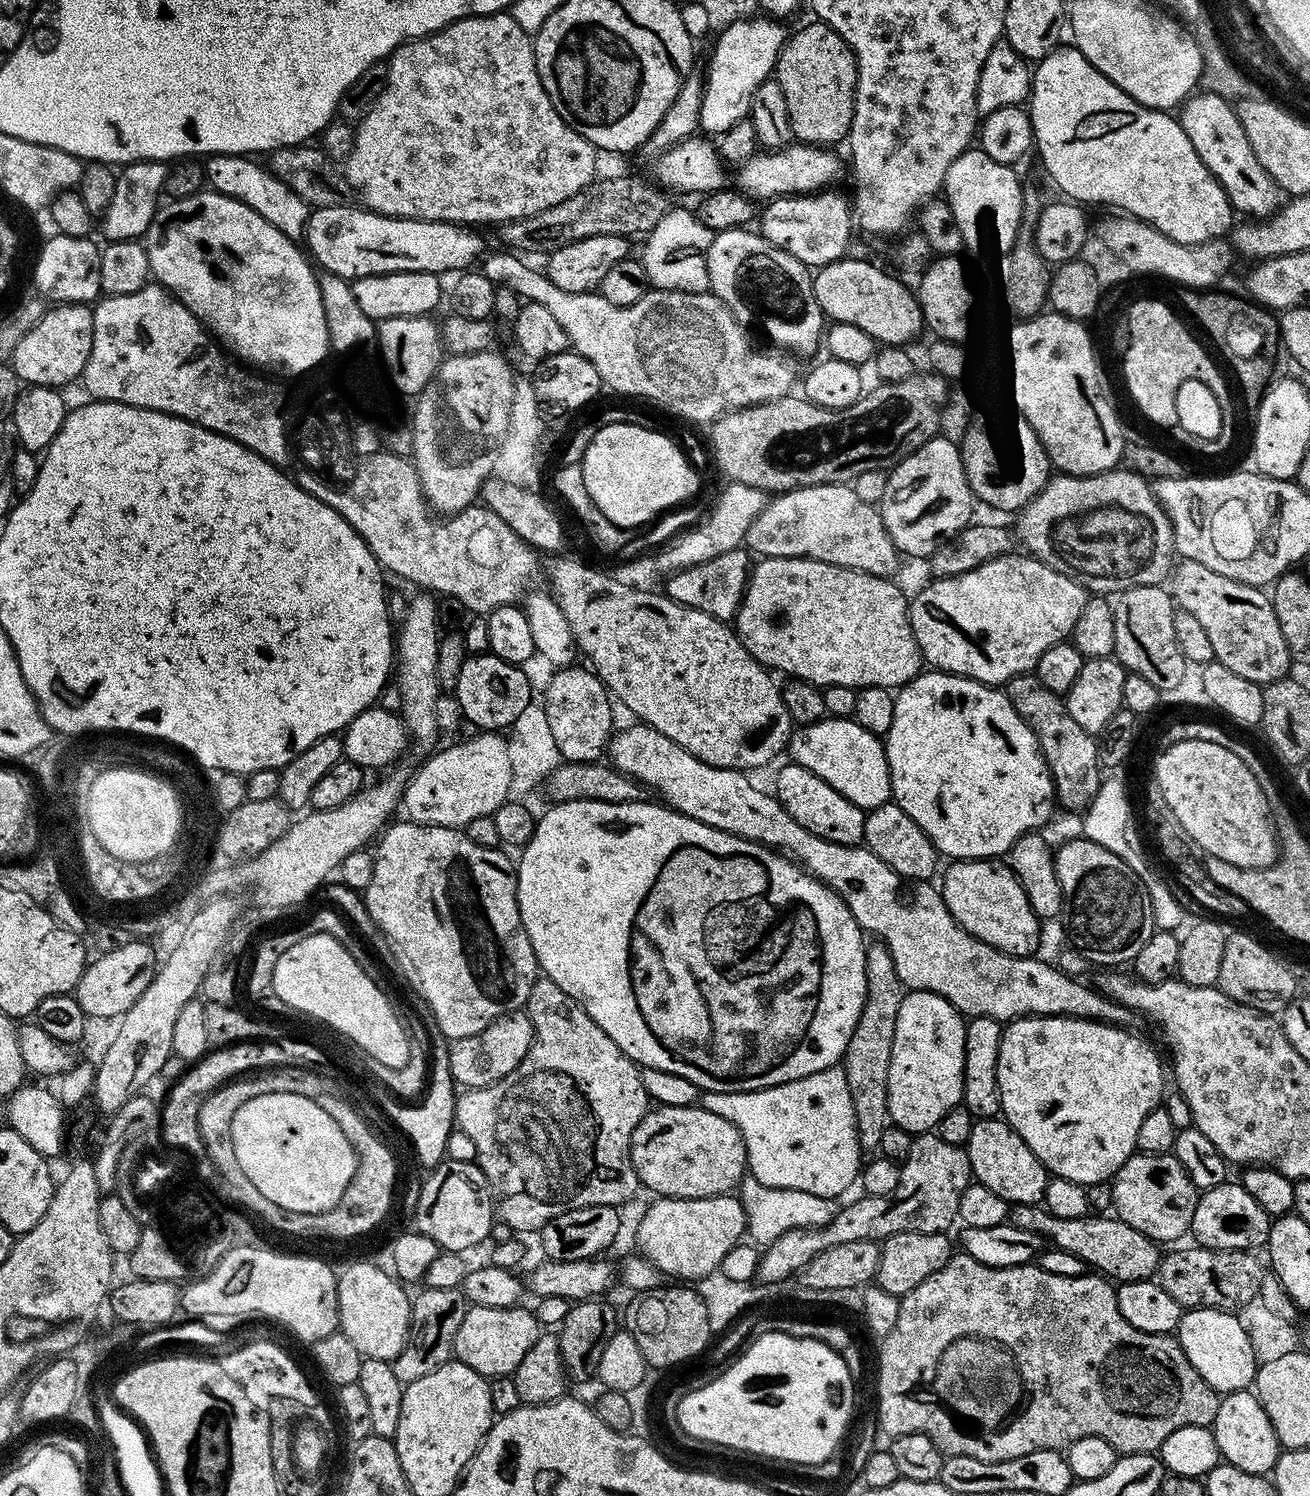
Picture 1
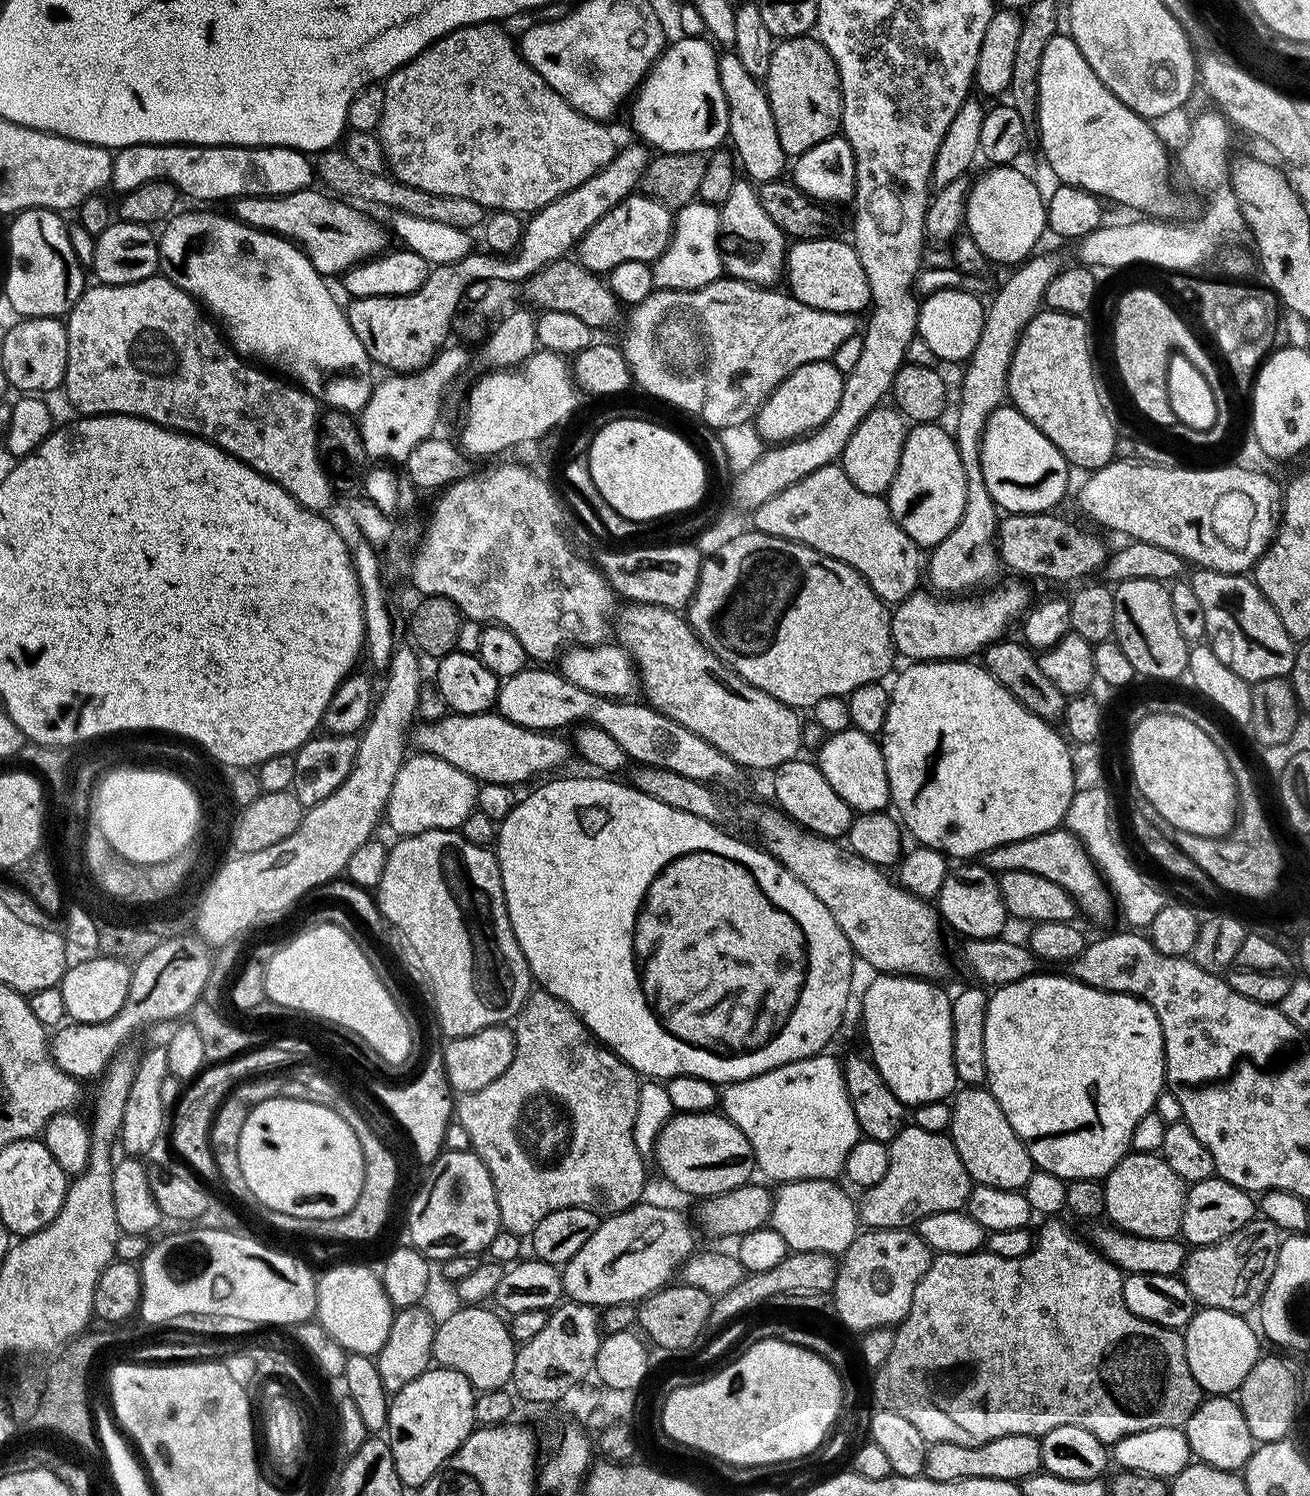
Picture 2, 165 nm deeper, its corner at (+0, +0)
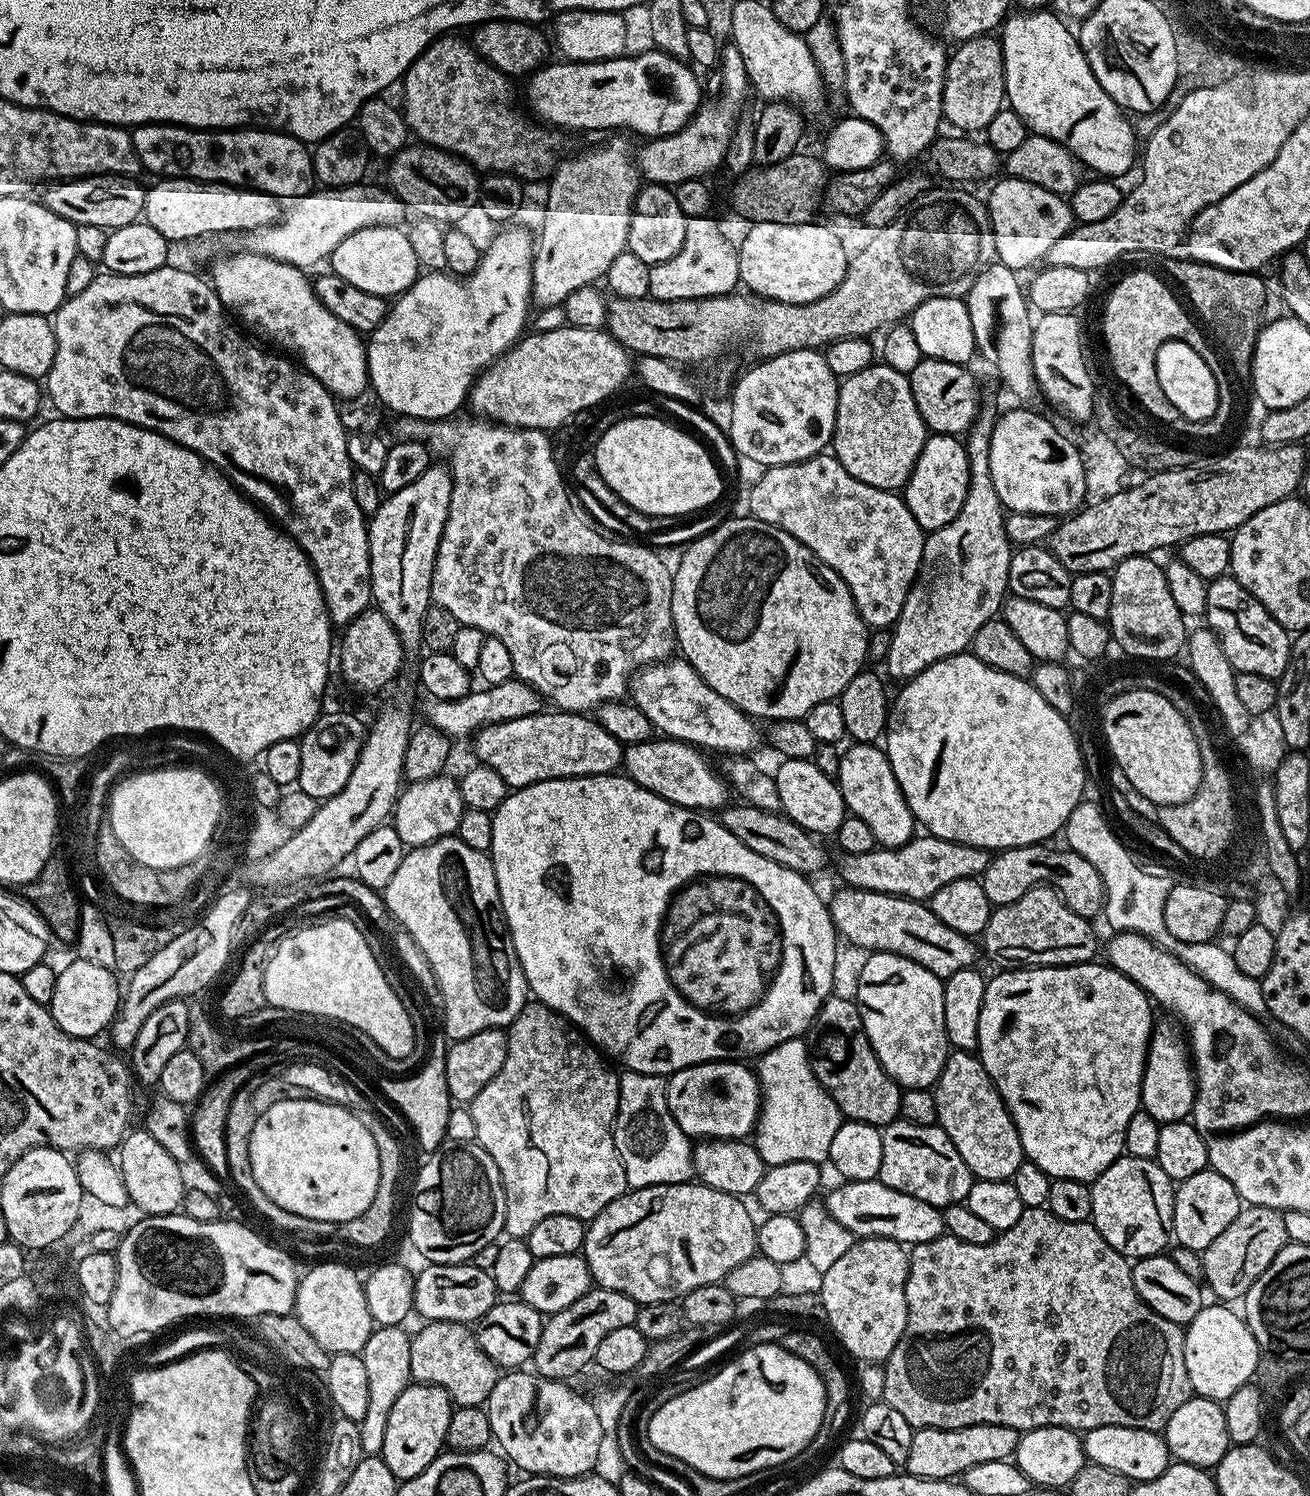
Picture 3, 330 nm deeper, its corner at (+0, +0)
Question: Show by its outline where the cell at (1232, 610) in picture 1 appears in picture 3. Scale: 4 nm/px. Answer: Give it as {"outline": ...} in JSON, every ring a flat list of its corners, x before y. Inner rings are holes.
{"outline":[[1229,574,1211,581,1206,594,1206,610,1204,611,1207,627,1222,642,1222,650,1226,650,1226,658,1230,658,1237,672,1246,674,1262,674,1266,678,1276,680,1286,670,1286,662,1290,658,1292,636,1287,628,1283,628,1236,580]]}

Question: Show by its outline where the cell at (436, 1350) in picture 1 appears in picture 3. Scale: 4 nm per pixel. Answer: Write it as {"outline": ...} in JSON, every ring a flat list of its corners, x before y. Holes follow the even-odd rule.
{"outline":[[373,1327,370,1338,366,1338,366,1346,358,1354,362,1358,362,1366,366,1366,366,1379,370,1386,370,1403,366,1410,366,1418,358,1423,360,1426,360,1451,366,1456,379,1456,382,1442,386,1438,386,1422,390,1419,390,1410,402,1390,413,1383,410,1370,410,1342,412,1336,404,1333,403,1327]]}

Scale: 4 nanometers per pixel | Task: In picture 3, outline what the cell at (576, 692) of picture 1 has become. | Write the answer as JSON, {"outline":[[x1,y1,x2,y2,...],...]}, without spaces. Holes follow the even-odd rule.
{"outline":[[653,738,627,745,622,768,629,780,666,798,666,802,683,808,719,810,729,803,730,785,717,769,716,772,712,769,707,758,709,759,695,744,686,744,682,740,671,738]]}

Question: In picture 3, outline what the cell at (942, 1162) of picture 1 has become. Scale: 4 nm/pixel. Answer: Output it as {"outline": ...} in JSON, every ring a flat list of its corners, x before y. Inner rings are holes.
{"outline":[[898,1118,894,1123,884,1125,882,1129,882,1166,878,1179,890,1186,890,1190,902,1190,902,1194,910,1194,922,1202,930,1202,930,1206,943,1210,951,1204,963,1204,967,1201,974,1177,966,1162,962,1162,962,1154,958,1154,954,1142,950,1142,946,1130,941,1128,939,1123,914,1126]]}

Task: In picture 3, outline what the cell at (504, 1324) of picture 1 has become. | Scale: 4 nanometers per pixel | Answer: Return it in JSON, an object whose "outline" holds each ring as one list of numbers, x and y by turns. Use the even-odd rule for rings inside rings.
{"outline":[[430,1320,419,1325,421,1328,414,1332,410,1342,410,1370,412,1379,417,1384,433,1384,452,1399,453,1405,461,1408,479,1408,490,1398,490,1392,498,1377,498,1365,488,1357,478,1346,476,1333,469,1325,458,1322,438,1322]]}

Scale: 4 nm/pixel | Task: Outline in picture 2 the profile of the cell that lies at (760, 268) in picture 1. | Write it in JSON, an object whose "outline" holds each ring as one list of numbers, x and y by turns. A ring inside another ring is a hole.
{"outline":[[738,178,730,197,720,210,720,259,722,268,731,279,746,280,757,286,776,286,786,272,786,237,770,222,770,214,761,204,755,185]]}

